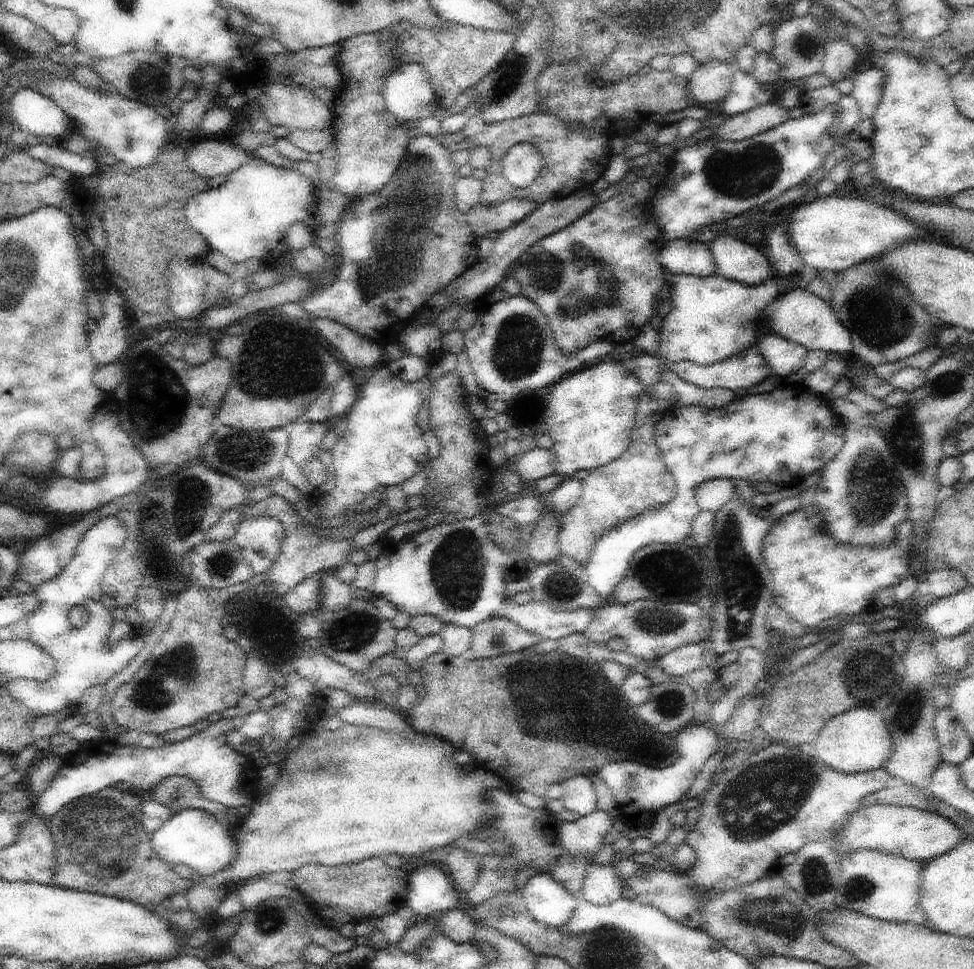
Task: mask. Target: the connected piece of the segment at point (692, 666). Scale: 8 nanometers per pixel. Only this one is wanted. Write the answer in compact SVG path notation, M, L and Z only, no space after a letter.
M706 642L681 646L665 654L659 661L659 665L662 667L662 671L674 677L675 680L699 669L704 650L707 647Z

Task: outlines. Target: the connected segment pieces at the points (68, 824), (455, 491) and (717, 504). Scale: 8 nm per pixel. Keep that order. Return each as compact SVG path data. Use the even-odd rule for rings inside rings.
M114 785L97 794L78 798L54 814L50 822L50 832L57 849L54 886L136 902L152 911L174 894L186 895L186 890L192 888L192 879L180 878L174 872L174 866L166 864L154 853L152 834L146 832L142 825L143 804L136 792Z
M456 369L445 372L434 381L433 391L429 396L429 403L431 404L429 430L432 430L436 438L438 438L441 451L436 458L428 456L426 465L430 465L430 470L428 470L427 484L421 491L425 502L425 505L422 507L429 507L429 512L432 513L442 512L448 515L452 512L457 518L474 511L483 513L485 515L489 537L495 542L496 546L508 552L522 538L522 531L519 529L520 523L499 513L499 502L491 490L491 486L494 484L496 466L492 464L492 460L490 459L491 444L487 439L489 435L481 425L481 421L472 414L468 406L468 395L462 379L460 379L460 372Z
M720 477L710 479L695 489L695 499L702 511L718 512L718 509L735 493L734 481Z

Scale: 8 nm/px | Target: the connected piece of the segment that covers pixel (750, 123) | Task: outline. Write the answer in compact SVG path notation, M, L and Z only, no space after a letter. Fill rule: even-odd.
M775 96L766 104L732 115L716 128L714 137L720 137L725 141L749 139L786 122L790 118L788 111L780 97Z

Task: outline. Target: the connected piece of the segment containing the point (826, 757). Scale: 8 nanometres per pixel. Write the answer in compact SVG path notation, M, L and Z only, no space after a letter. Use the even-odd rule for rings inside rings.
M868 707L851 709L832 718L814 744L816 757L833 770L845 774L866 773L885 768L894 752L895 744L890 730L880 713Z

